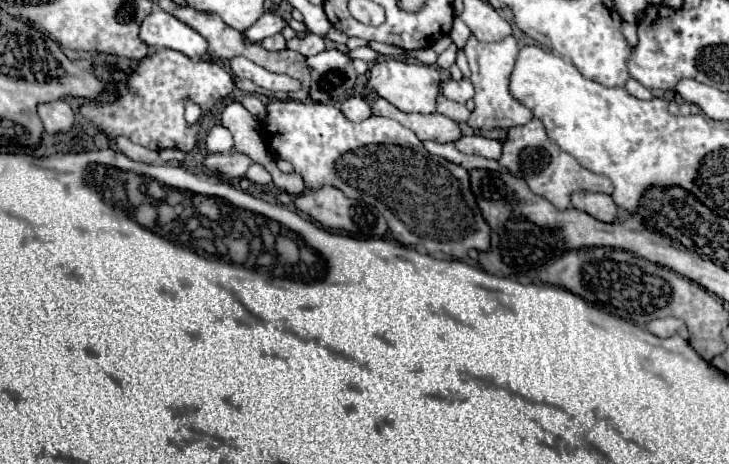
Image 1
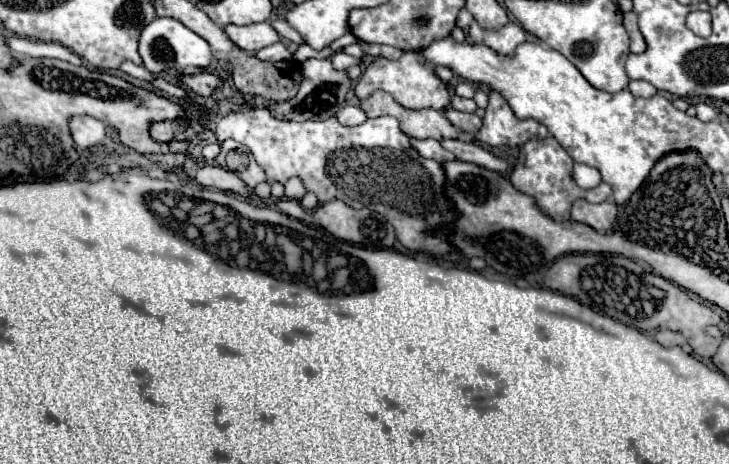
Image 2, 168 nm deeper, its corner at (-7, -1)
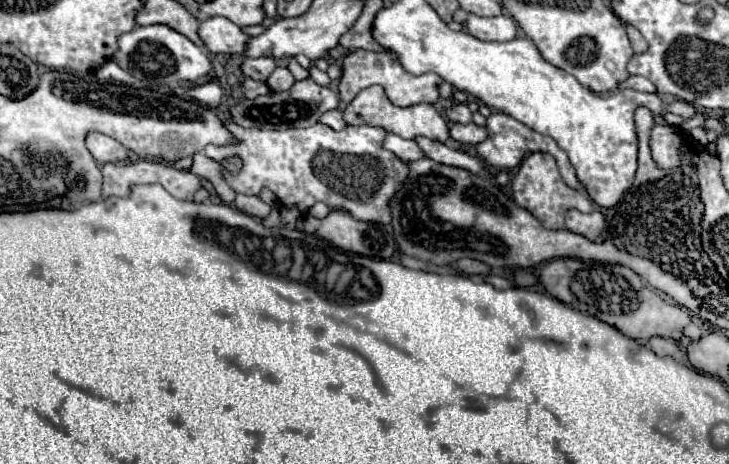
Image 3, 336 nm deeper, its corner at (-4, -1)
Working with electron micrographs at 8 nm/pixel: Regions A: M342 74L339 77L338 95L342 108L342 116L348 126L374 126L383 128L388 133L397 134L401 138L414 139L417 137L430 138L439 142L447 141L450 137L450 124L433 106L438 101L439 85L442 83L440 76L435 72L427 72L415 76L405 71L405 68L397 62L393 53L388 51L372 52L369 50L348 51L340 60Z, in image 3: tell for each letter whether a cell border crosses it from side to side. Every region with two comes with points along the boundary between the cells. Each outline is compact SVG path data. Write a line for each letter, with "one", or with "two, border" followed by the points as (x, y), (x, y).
A: two, border (344, 104), (359, 91), (375, 84), (380, 85), (396, 105), (433, 104)

